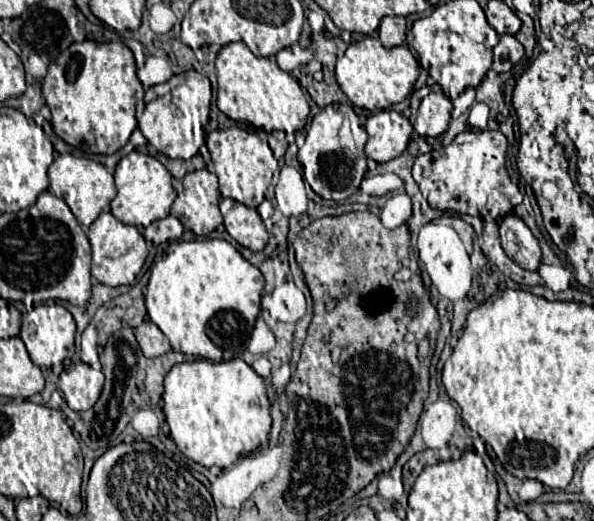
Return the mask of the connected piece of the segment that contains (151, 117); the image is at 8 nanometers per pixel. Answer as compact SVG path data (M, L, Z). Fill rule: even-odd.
M188 70L178 74L182 82L166 92L166 84L149 88L144 95L144 110L136 110L138 128L146 136L146 140L168 158L190 160L200 147L205 144L204 126L208 124L210 102L212 99L211 83L204 74L196 70ZM166 93L166 94L164 94Z

